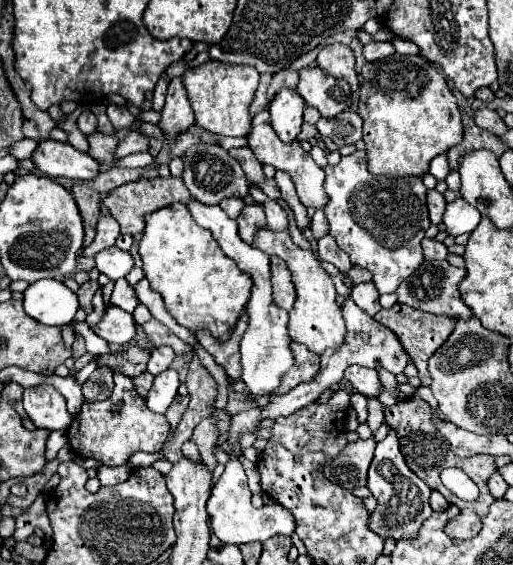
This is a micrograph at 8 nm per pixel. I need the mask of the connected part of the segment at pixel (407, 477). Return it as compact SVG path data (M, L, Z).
M396 430L376 444L376 452L368 472L368 490L378 500L376 510L370 514L370 530L378 532L378 536L394 538L394 540L412 540L418 534L418 528L424 520L430 518L430 488L406 466L404 456L400 454Z

